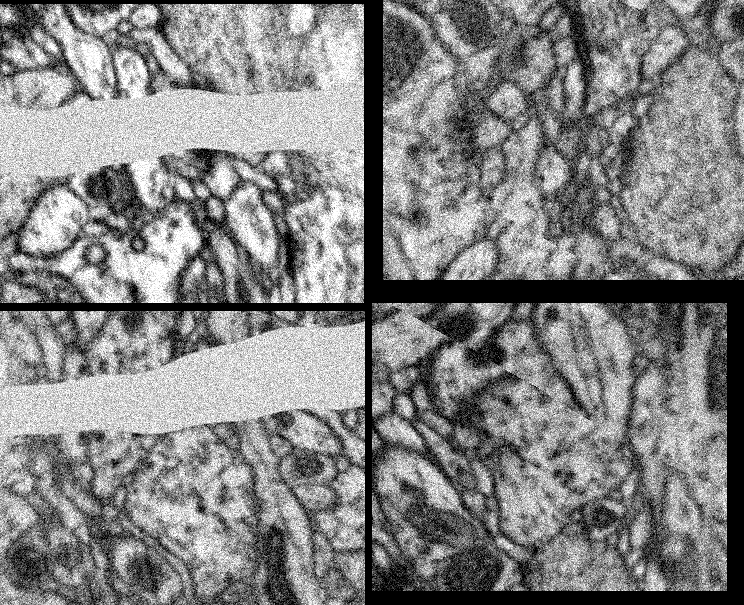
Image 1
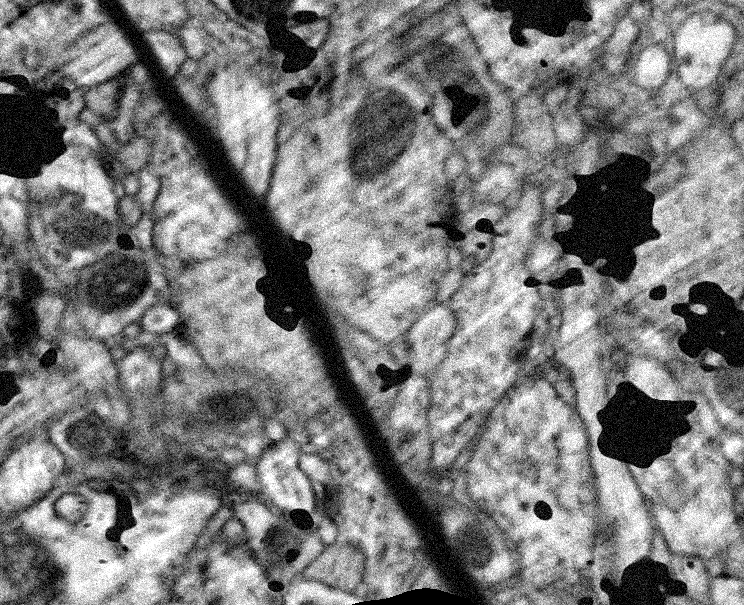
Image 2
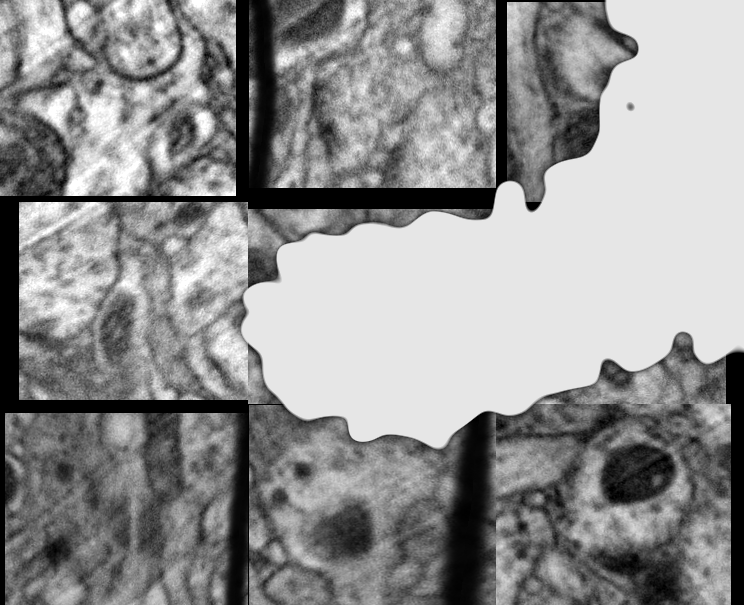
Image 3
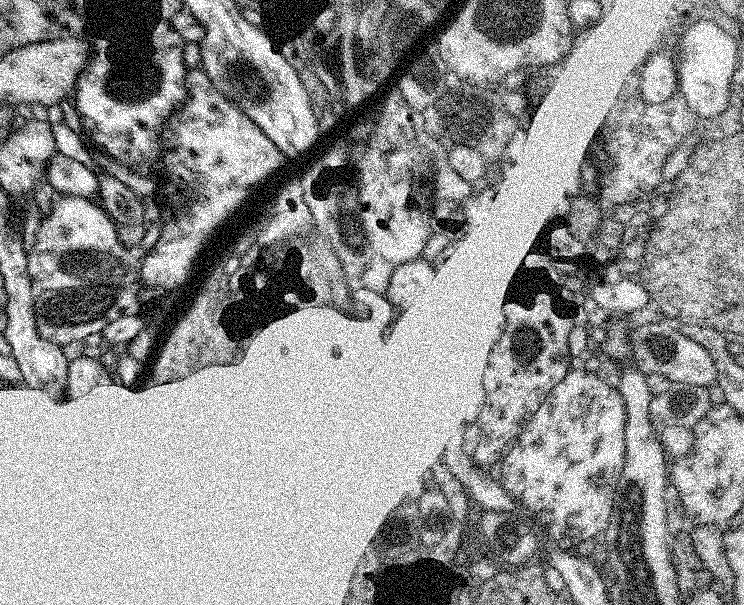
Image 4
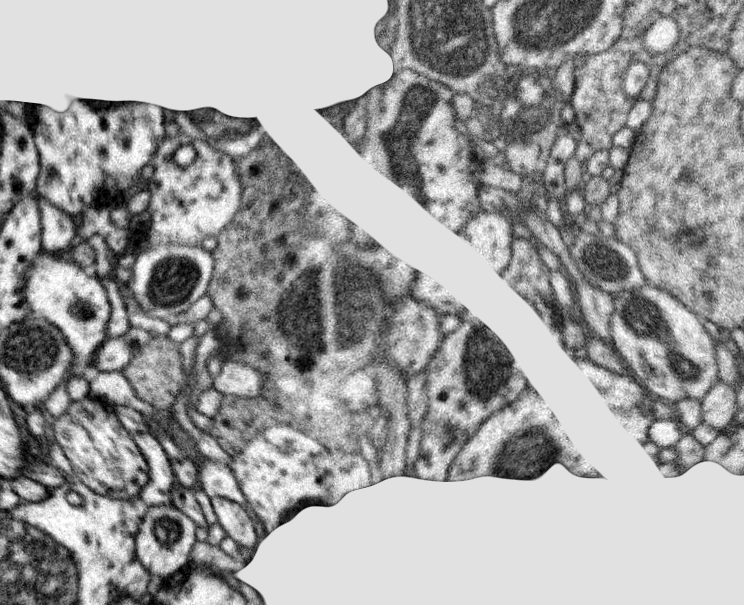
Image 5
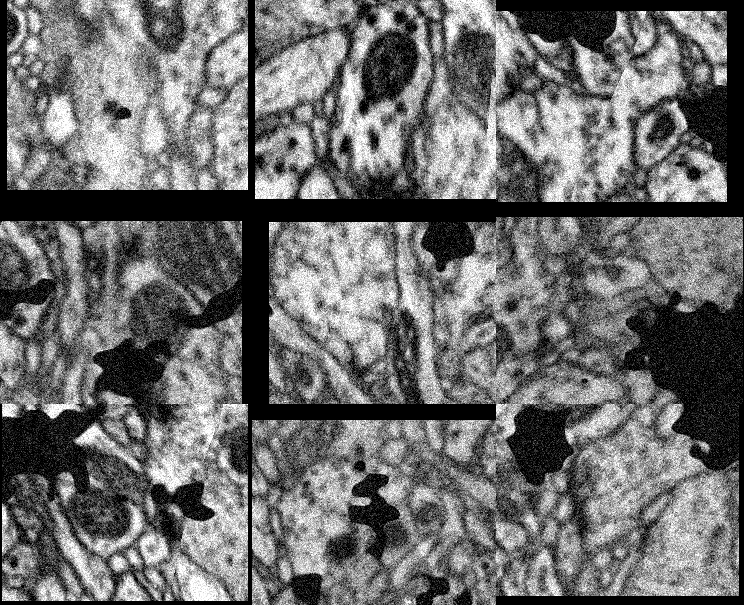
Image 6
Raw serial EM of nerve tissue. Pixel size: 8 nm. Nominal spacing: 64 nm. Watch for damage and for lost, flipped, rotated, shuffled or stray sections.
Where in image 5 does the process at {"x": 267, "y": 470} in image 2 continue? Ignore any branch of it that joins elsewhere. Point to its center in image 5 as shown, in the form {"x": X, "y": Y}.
{"x": 239, "y": 527}

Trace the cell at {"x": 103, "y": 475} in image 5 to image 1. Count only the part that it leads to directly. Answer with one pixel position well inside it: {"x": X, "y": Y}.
{"x": 155, "y": 187}

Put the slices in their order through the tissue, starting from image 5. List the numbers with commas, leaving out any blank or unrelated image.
5, 3, 6, 4, 1, 2

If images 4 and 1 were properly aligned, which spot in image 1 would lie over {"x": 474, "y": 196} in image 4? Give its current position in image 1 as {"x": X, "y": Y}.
{"x": 515, "y": 135}

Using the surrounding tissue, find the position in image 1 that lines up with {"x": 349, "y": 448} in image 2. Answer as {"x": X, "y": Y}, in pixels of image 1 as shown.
{"x": 320, "y": 195}

